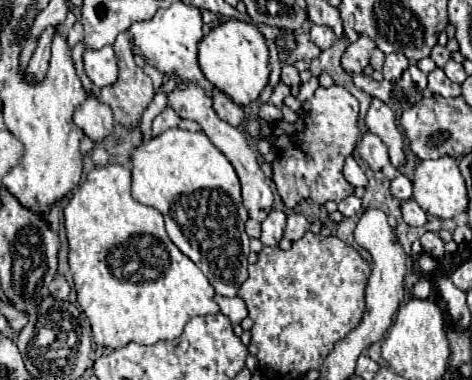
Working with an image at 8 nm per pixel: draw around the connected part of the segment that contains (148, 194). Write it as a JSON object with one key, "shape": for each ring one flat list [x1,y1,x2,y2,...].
{"shape":[[175,127,157,137,145,139,139,147,135,147,131,151,131,163,133,199,161,211,161,215,165,217,165,229,169,239,203,271,203,275,215,287,217,295,237,297,239,287,247,279,249,237,245,233,245,221,249,219,249,215,241,203,239,177,233,165,227,161,227,157,209,141,209,137,203,131,191,133]]}

